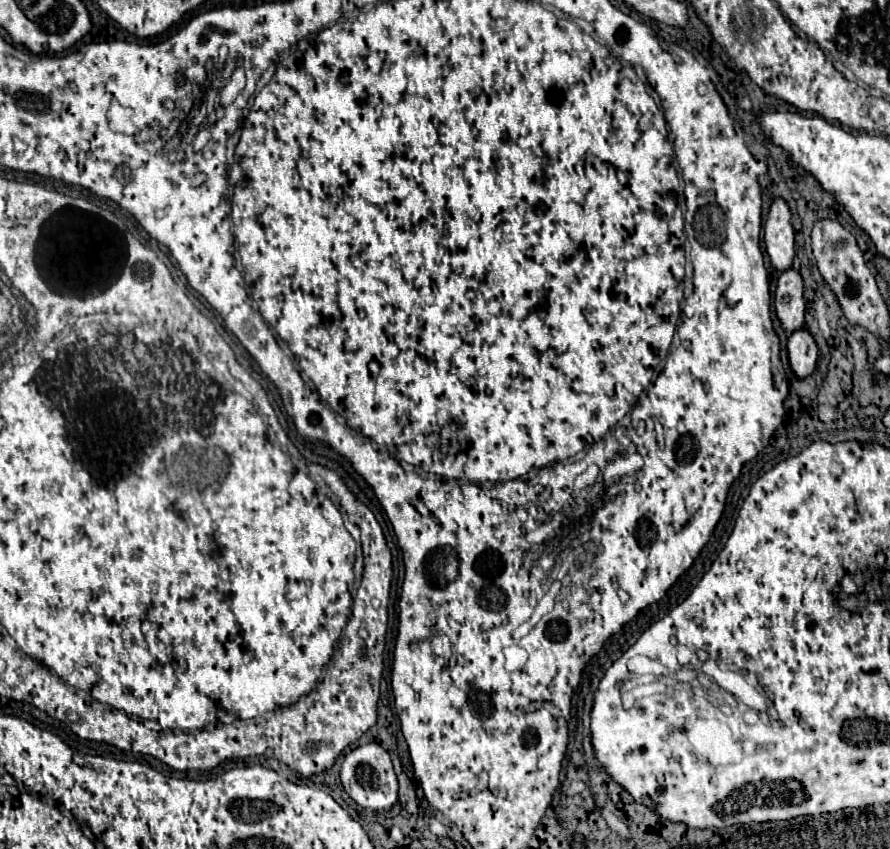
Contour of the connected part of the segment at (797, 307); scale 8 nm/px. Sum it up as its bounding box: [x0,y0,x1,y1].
[774,270,804,334]

